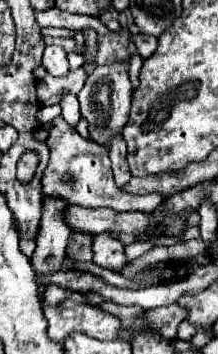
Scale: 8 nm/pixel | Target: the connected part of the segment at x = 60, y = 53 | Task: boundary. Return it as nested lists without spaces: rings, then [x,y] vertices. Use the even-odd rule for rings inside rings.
[[[46,46],[42,54],[42,66],[52,76],[64,76],[68,74],[68,60],[62,46]]]

